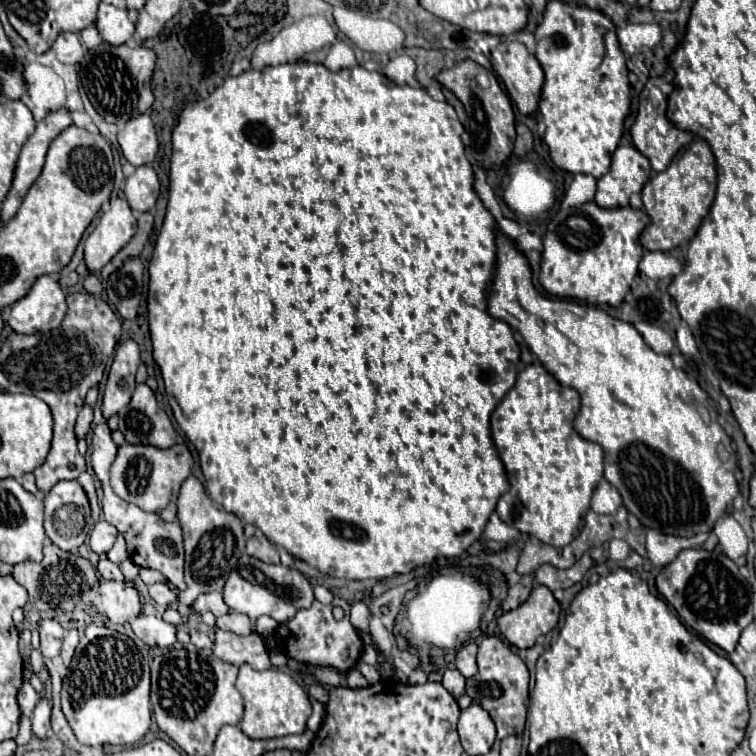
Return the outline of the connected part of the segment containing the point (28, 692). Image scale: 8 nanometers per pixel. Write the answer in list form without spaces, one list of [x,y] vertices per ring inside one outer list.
[[[24,680],[22,688],[20,688],[20,692],[18,692],[18,704],[20,704],[22,714],[24,714],[24,716],[30,716],[32,710],[36,708],[38,700],[40,700],[40,696],[34,692],[34,688],[30,686],[30,682]]]

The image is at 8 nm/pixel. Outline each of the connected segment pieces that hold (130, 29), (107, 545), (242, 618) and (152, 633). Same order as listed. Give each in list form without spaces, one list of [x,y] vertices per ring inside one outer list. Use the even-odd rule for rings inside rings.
[[[100,4],[96,28],[102,40],[110,46],[120,46],[134,34],[134,22],[128,18],[128,12],[114,8],[110,4]]]
[[[98,520],[98,522],[94,524],[94,530],[90,532],[90,548],[92,548],[96,554],[106,554],[106,552],[112,548],[116,536],[118,536],[116,526],[108,524],[106,520]]]
[[[228,612],[226,616],[220,616],[216,620],[216,626],[222,630],[240,634],[240,636],[248,636],[254,632],[254,620],[246,614],[240,614],[240,612]]]
[[[140,614],[132,622],[132,630],[140,640],[144,640],[150,646],[164,648],[164,646],[172,646],[176,642],[176,626],[164,622],[158,616]]]

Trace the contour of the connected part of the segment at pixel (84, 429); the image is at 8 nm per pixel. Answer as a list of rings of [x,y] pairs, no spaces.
[[[84,406],[84,408],[80,410],[80,414],[78,414],[76,428],[74,428],[78,440],[80,440],[80,438],[86,438],[86,436],[90,434],[90,426],[92,426],[92,408],[90,408],[90,406]]]

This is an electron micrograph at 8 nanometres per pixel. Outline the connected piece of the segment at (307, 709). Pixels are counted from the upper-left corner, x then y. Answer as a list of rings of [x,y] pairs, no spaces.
[[[240,666],[236,688],[244,698],[244,718],[240,728],[250,738],[282,738],[306,732],[306,720],[312,714],[308,694],[298,686],[298,682],[278,668],[268,668],[256,672],[250,666]]]

